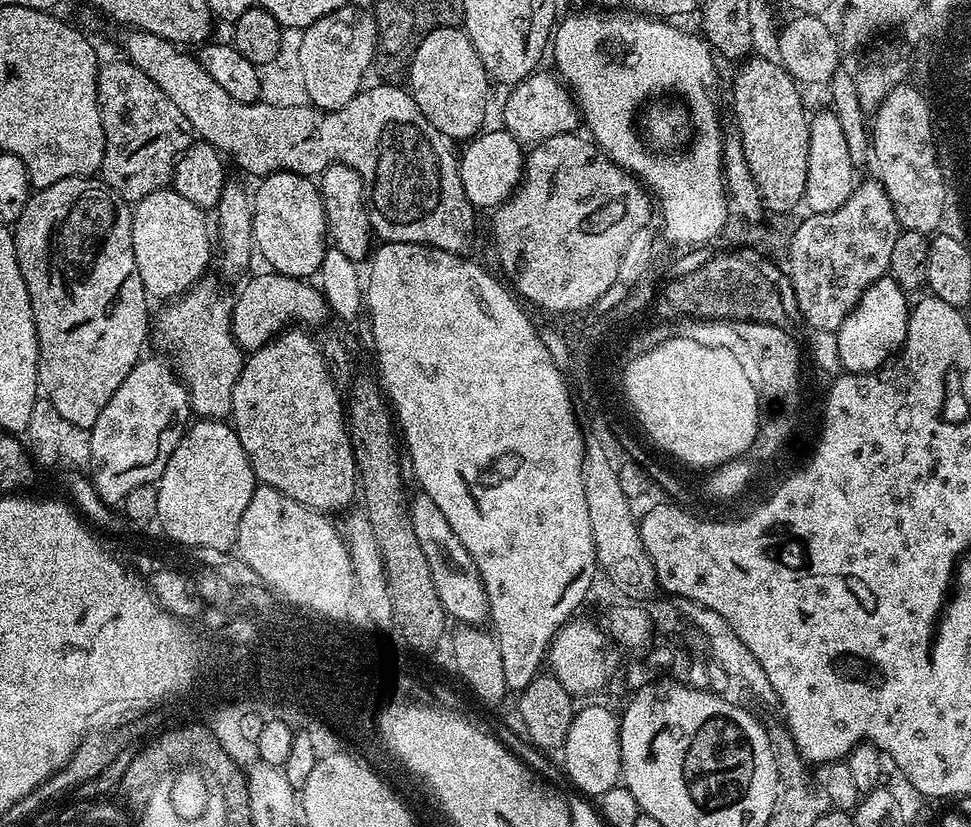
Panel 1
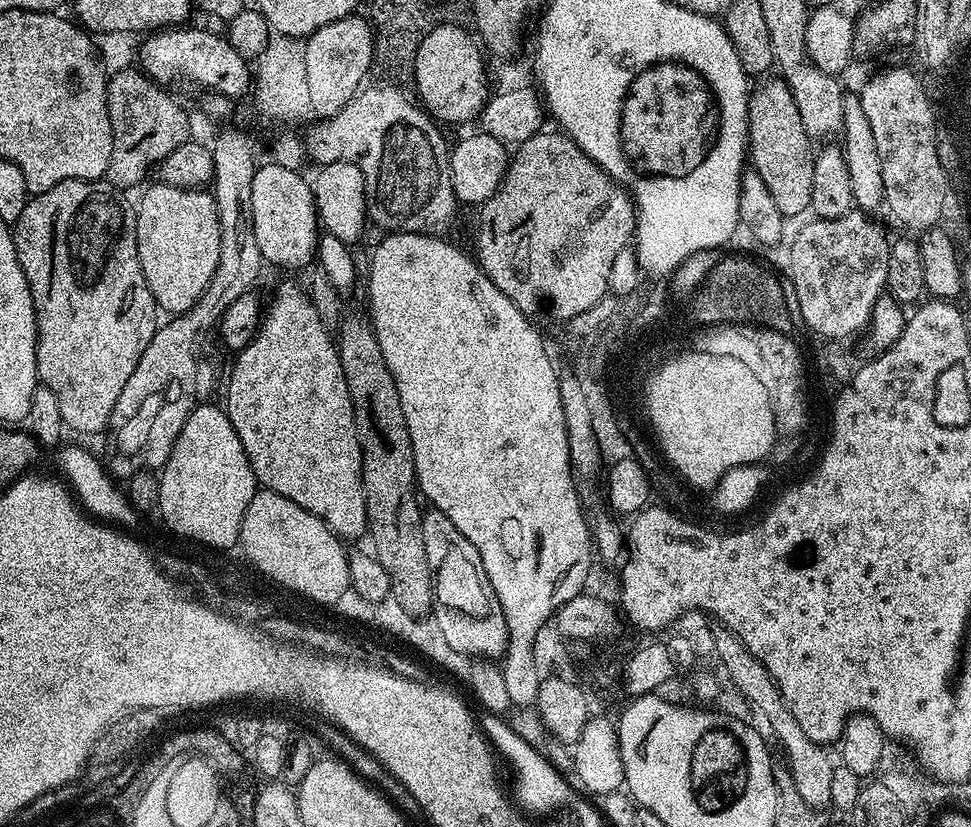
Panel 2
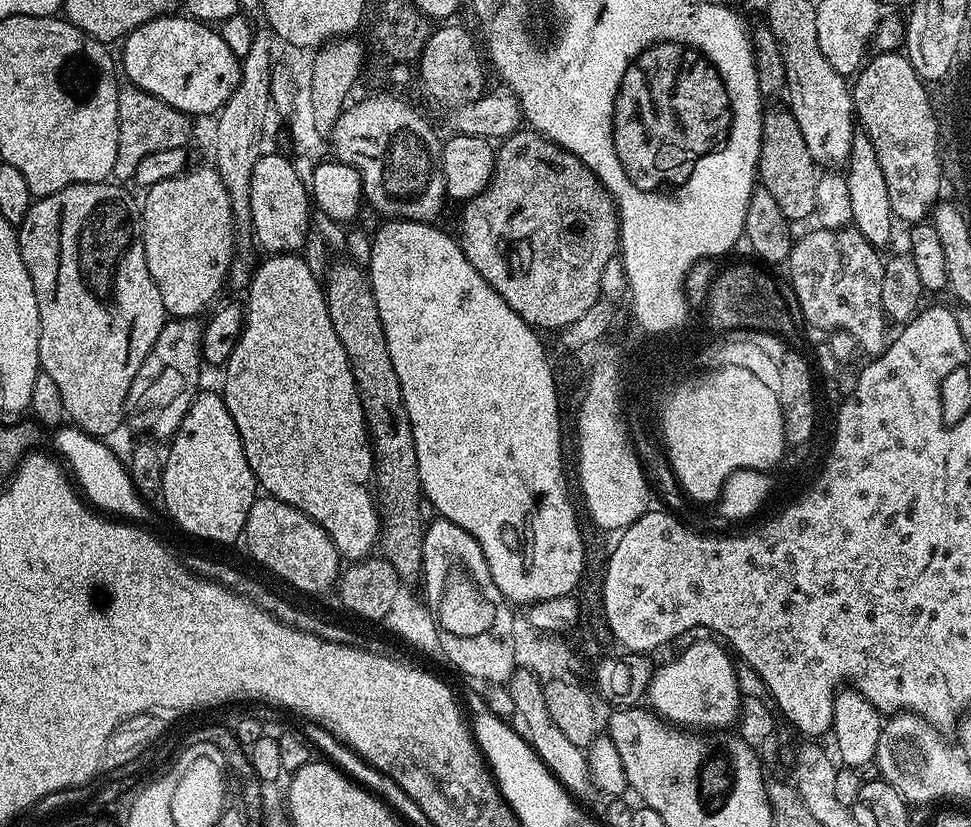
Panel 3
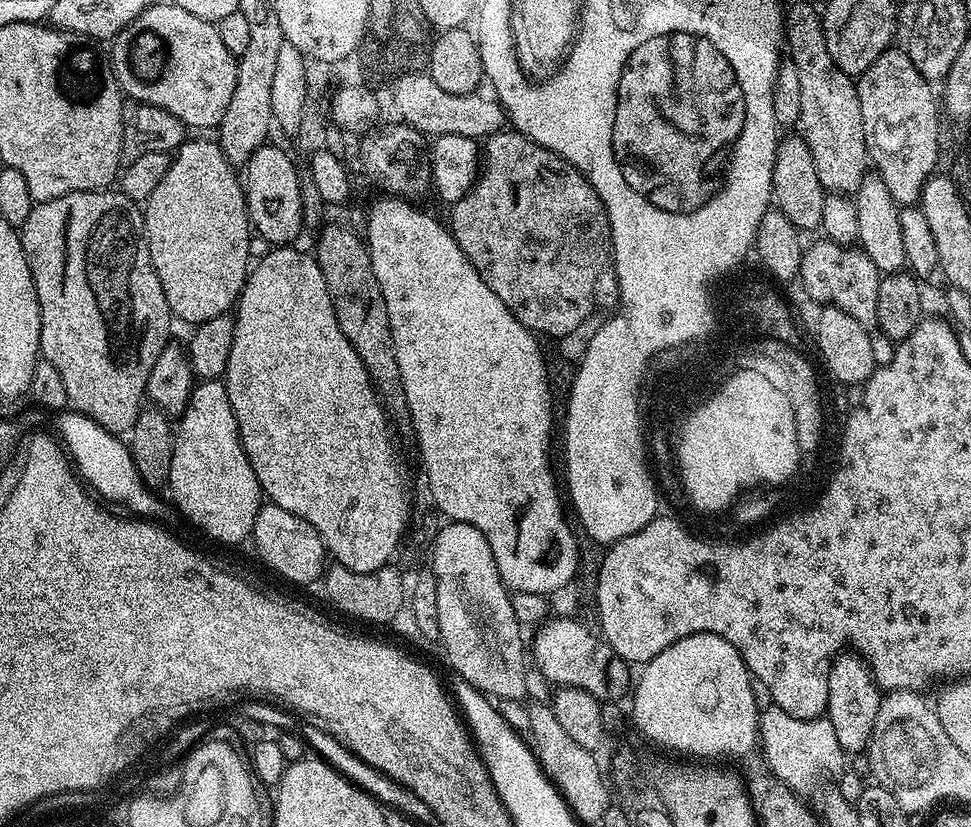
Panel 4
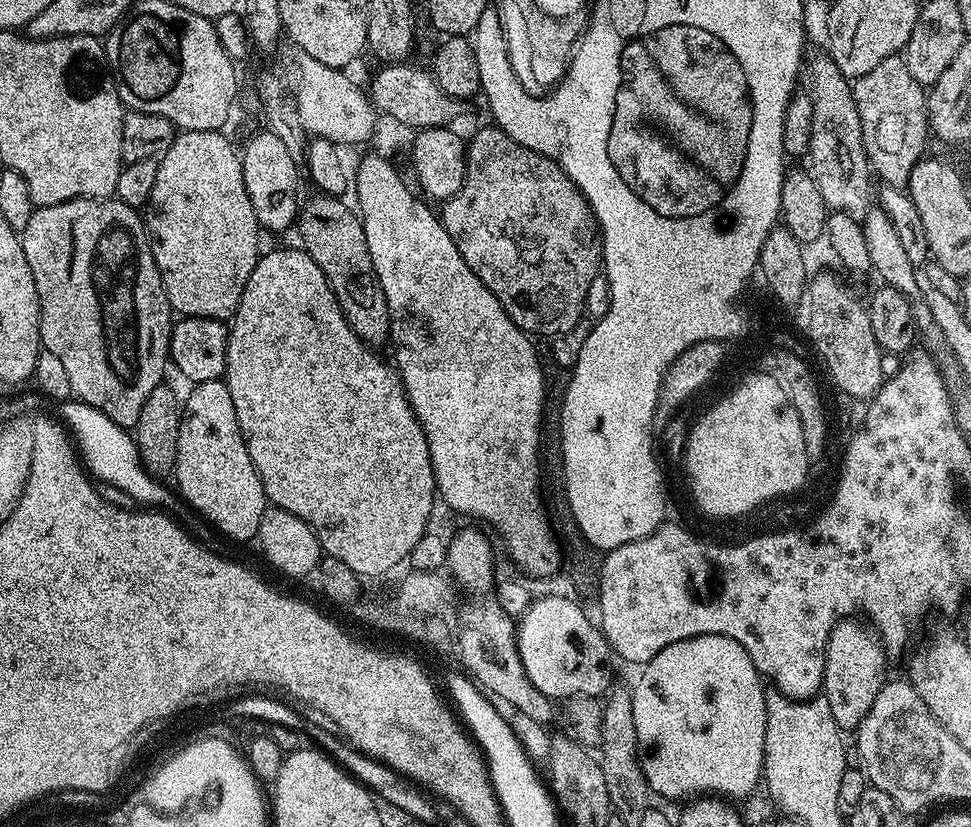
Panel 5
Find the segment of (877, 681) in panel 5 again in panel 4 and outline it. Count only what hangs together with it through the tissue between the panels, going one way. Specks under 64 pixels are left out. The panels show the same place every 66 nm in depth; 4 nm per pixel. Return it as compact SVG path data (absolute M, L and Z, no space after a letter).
M841 654L833 660L828 675L826 718L830 722L830 726L834 726L838 746L842 746L842 750L846 754L863 752L867 749L881 699L882 692L876 686L876 679L873 678L868 665L859 656Z

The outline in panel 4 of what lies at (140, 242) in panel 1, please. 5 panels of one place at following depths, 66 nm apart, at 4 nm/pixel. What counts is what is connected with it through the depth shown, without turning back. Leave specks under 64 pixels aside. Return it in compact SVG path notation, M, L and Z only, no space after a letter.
M188 138L185 139L179 148L175 149L166 174L162 174L162 182L158 182L158 186L154 186L150 198L143 201L142 204L144 214L144 237L148 243L152 265L158 274L158 282L162 282L162 294L166 294L166 302L170 306L173 317L175 317L177 321L185 320L188 326L195 326L206 322L210 318L218 318L219 316L231 313L233 309L235 309L237 300L240 298L240 291L244 289L244 281L248 278L250 271L248 251L252 248L254 232L250 227L250 221L248 219L248 202L244 194L244 185L241 177L239 175L236 177L236 174L238 174L237 169L224 157L215 139L192 140L192 138Z

